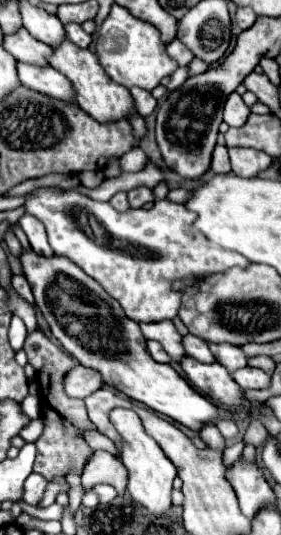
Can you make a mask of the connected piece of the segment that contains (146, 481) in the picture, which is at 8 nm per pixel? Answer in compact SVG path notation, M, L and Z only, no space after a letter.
M113 408L109 412L109 420L115 426L117 434L121 436L121 462L127 468L129 484L127 492L131 494L133 502L147 508L151 514L165 514L171 508L171 490L173 490L173 478L177 476L177 470L173 462L163 454L163 450L157 446L157 442L145 432L139 416L133 410L127 408Z

